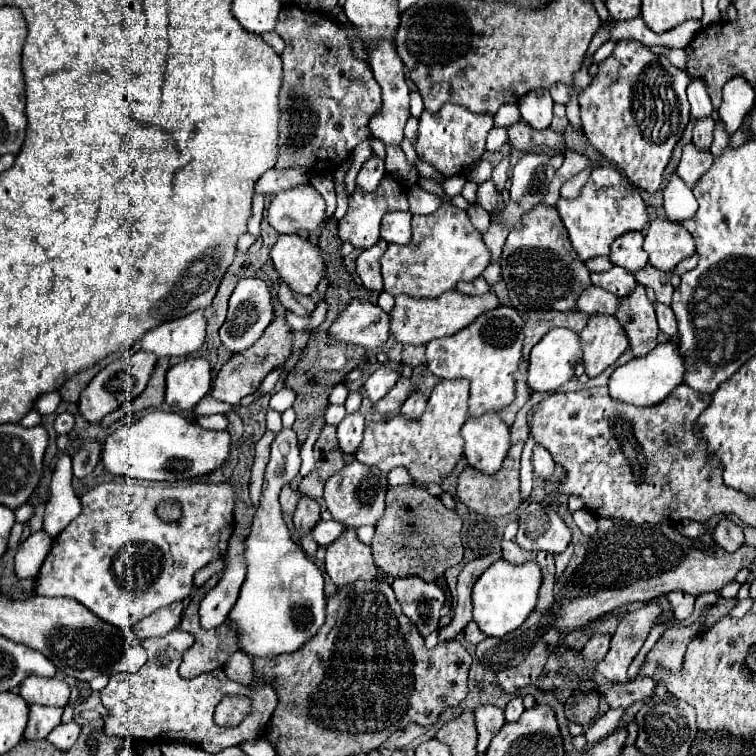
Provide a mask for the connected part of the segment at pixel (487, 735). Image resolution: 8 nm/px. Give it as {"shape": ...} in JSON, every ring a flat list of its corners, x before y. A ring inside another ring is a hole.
{"shape":[[482,704,474,712,476,716,476,728,478,728,478,752,486,752,492,738,500,732,500,728,506,724,504,712,492,704]]}

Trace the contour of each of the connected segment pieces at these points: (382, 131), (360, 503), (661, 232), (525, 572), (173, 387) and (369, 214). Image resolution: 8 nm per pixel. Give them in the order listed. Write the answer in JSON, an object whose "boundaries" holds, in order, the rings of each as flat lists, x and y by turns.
{"boundaries":[[[382,40,382,42,376,44,376,48,368,48,368,64,374,72,376,82,382,88,382,100,384,100,382,110,370,120,372,136,382,140,384,144,400,146,402,140,404,140,404,126,410,118,410,90,408,90,408,84,406,84,406,78,404,78,404,64,402,64,400,56,396,54,394,42,392,40]],[[360,462,346,464,340,472,332,474,328,478,328,484,324,486,324,500,334,520,348,524,348,528,358,528,362,524,376,524,376,520,384,512,384,494,388,490,386,474,378,468,364,466]],[[654,218,648,224,644,250,650,256,650,264,662,272,672,272,680,260,696,252,694,238,678,222]],[[498,560,488,570,484,570,472,588,474,622,486,636,506,636,508,632,522,626,522,622,536,608,540,584,542,574,534,562,512,566,508,560]],[[186,358,166,374,166,404,174,410,192,410,210,390,212,368,204,358]],[[388,175,382,179,382,184,378,186,376,192,362,192,360,188,356,188,356,192,350,196,348,204,350,206,348,206,348,212,344,214,344,218,340,220,338,234,344,242,350,242,358,250,366,250,376,244,376,238,380,238,380,220,386,212,409,210,406,189]]]}

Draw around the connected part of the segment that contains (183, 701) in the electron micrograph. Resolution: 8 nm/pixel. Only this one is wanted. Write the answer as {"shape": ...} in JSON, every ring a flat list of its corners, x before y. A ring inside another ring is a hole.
{"shape":[[174,628,162,638,144,638,142,646,148,654,146,664,136,674,116,674,100,692,100,700,108,714,104,716,104,732,108,736,122,736,140,742,164,742,164,740,190,740,208,754,218,754,228,746,254,740,264,734,264,728,278,704,278,696,272,686,262,684,256,688,228,680,224,670,212,670,198,678,186,680,178,674,182,654,194,644,194,636],[226,694,244,694,254,700,254,712,244,722,232,728,218,728,214,722,214,708]]}

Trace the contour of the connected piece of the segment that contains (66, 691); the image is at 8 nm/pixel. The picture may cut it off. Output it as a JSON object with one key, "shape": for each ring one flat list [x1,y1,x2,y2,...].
{"shape":[[28,676,20,684,20,696,28,704,42,704,42,706,66,706,70,700,70,686,58,678,40,678]]}

